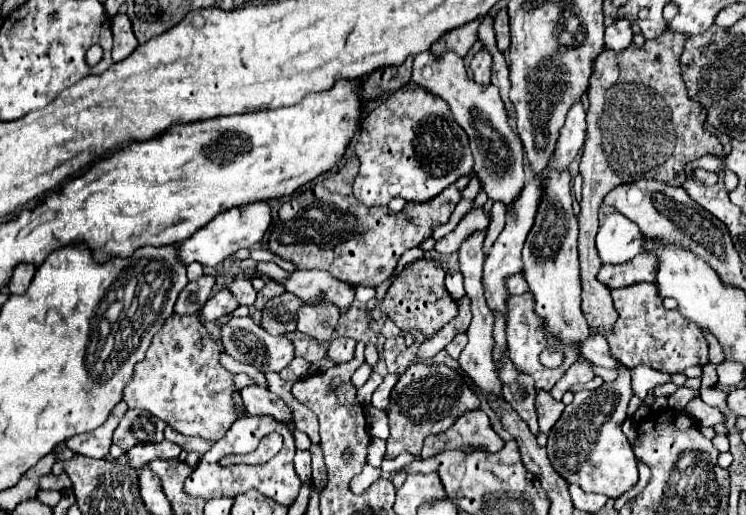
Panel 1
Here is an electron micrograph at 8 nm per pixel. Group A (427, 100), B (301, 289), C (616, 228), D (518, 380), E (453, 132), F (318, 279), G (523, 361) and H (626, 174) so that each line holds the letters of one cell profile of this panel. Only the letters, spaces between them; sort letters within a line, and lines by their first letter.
A E
B F
C
D
G
H

